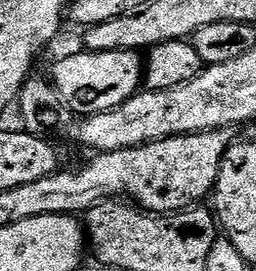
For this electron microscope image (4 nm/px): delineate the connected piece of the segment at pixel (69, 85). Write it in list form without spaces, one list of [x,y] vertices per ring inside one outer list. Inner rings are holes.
[[[79,51],[73,56],[62,57],[50,74],[50,80],[69,113],[77,112],[77,117],[83,118],[114,110],[141,91],[146,68],[140,52]]]

